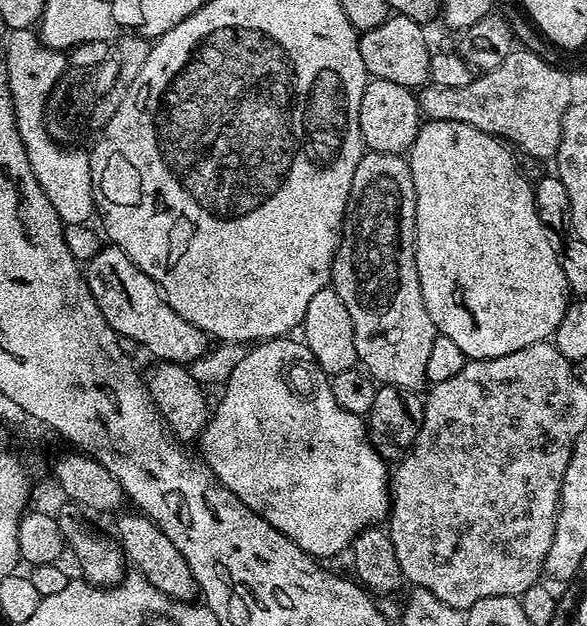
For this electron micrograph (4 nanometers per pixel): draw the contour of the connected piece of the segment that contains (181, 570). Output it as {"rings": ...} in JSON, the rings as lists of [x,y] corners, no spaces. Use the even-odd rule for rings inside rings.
{"rings":[[[137,511],[123,512],[117,516],[117,542],[127,562],[146,577],[150,585],[175,602],[193,602],[199,594],[199,587],[190,573],[186,559],[171,544],[170,539],[153,522]],[[126,513],[126,514],[125,514]]]}

